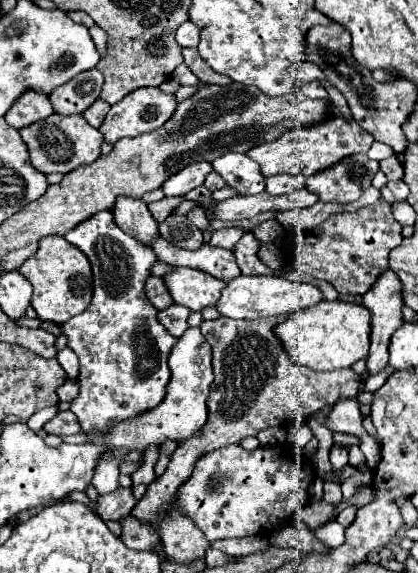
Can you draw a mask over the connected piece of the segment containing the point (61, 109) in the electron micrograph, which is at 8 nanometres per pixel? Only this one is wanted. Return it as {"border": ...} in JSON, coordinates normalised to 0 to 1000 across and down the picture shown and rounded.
{"border":[[[218,120],[208,127],[175,134],[175,141],[160,141],[156,148],[146,148],[146,155],[132,155],[117,166],[117,173],[132,194],[146,201],[199,197],[237,173],[246,145],[251,131],[237,120]]]}

